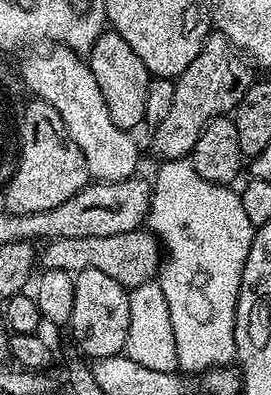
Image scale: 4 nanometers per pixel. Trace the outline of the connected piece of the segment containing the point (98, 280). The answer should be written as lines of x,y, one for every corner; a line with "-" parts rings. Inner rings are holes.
85,269
75,275
71,335
88,360
113,357
126,348
129,337
129,291
101,269

